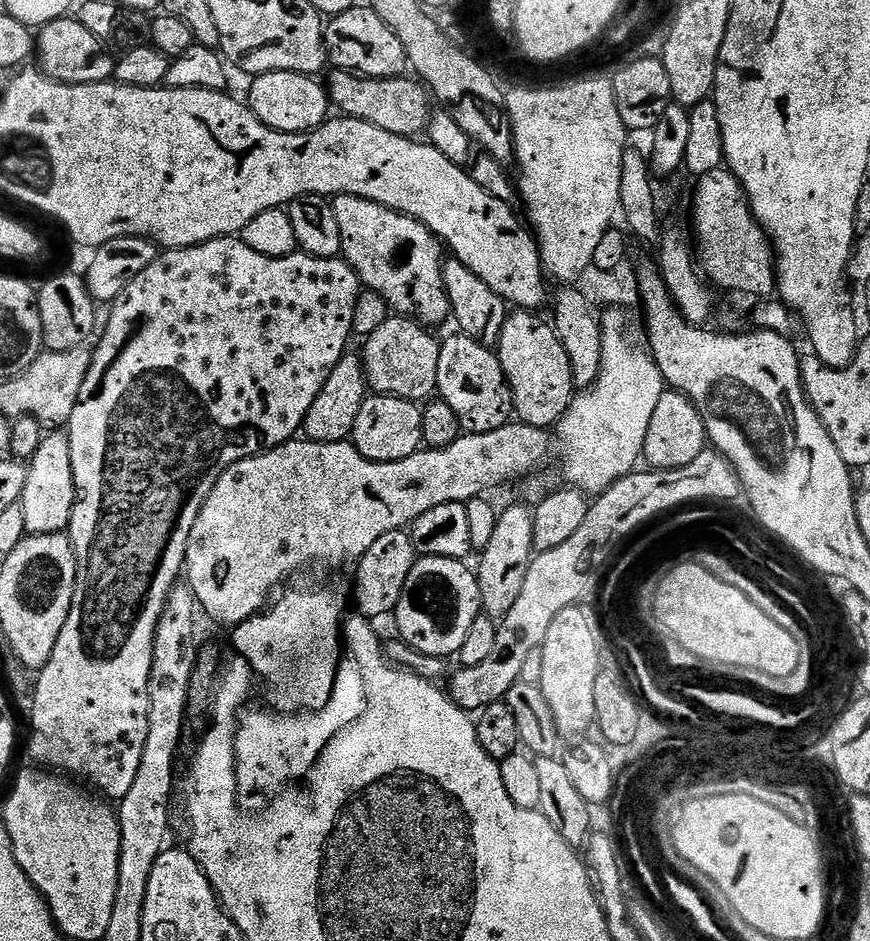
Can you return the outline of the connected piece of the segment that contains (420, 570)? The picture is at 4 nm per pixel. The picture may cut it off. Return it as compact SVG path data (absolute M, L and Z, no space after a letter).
M420 556L416 564L410 570L410 575L406 578L404 592L396 606L394 613L395 619L404 620L400 632L403 643L419 652L435 653L443 658L451 658L456 651L464 644L464 635L468 628L464 625L464 619L468 612L472 616L480 616L482 609L480 607L480 581L477 573L460 572L461 565L450 558L441 556Z

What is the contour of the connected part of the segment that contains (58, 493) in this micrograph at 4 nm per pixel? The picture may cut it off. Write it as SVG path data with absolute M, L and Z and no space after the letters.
M56 430L53 434L45 435L38 450L27 461L25 490L21 494L19 505L26 520L26 533L33 536L51 536L60 534L67 529L71 508L75 504L75 484L72 473L72 448L67 435Z

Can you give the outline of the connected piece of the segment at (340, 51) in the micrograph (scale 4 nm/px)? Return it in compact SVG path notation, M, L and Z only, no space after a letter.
M353 6L327 21L324 29L324 47L327 55L337 60L337 65L346 66L347 71L370 78L404 76L409 67L408 55L402 46L402 38L378 18L378 14L367 6Z

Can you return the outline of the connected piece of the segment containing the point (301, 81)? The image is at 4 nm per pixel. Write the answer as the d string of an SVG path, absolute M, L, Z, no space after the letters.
M272 70L264 72L252 84L246 103L266 126L279 132L312 132L329 119L330 101L323 83L302 72Z

